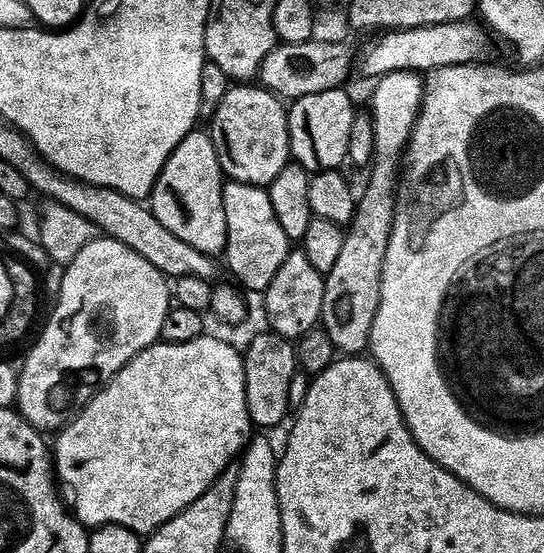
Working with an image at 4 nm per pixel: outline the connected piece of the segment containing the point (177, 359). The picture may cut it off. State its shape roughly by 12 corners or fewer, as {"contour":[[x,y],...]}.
{"contour":[[209,335],[124,363],[51,443],[86,528],[156,531],[251,439]]}

